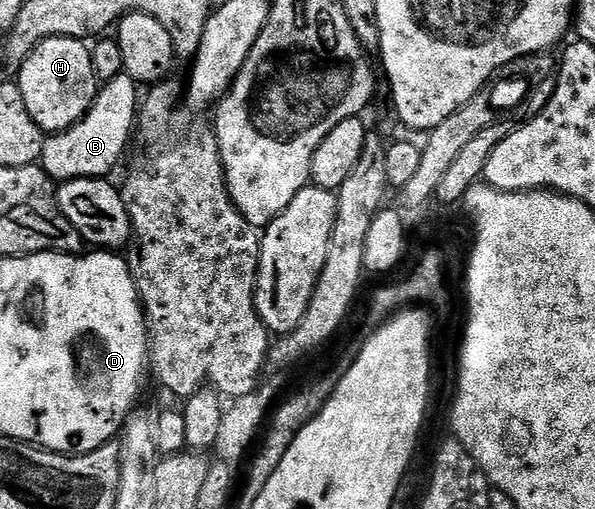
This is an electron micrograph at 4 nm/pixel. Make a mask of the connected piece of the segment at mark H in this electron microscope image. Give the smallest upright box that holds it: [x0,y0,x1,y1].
[18,36,98,134]

